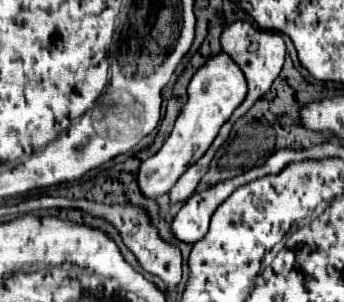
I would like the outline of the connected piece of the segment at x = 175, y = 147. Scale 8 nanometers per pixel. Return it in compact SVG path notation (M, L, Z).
M225 52L211 56L191 78L187 86L187 104L181 108L181 114L175 120L175 126L169 134L169 138L163 142L163 146L141 162L137 170L137 186L139 192L145 198L157 198L161 194L167 194L177 178L191 166L195 164L211 146L215 140L219 128L227 122L227 118L233 114L233 110L243 102L247 94L247 82L241 72L241 68L233 62L233 58Z

